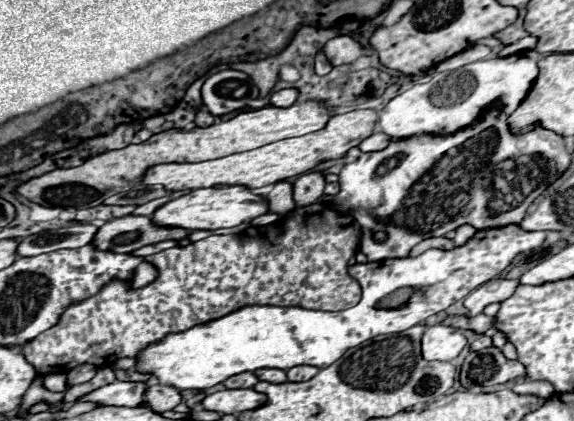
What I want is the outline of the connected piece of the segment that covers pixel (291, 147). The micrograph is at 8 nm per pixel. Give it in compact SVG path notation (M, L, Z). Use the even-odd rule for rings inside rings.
M352 110L340 116L332 116L328 124L312 134L286 138L280 142L272 142L248 152L230 154L218 160L206 160L196 164L158 164L148 168L142 176L142 184L160 184L166 190L194 190L194 188L212 188L212 186L246 186L260 188L266 184L274 184L278 180L288 180L300 174L310 172L322 160L342 158L350 146L358 146L364 138L374 132L374 124L378 114L374 110Z

